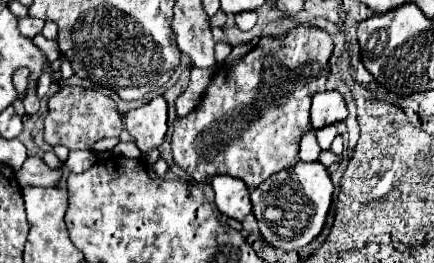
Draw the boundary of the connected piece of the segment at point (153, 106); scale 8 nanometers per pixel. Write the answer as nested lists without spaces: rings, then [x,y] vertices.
[[[163,96],[153,98],[149,104],[125,114],[125,128],[133,142],[147,154],[151,148],[159,148],[167,132],[167,102]]]

